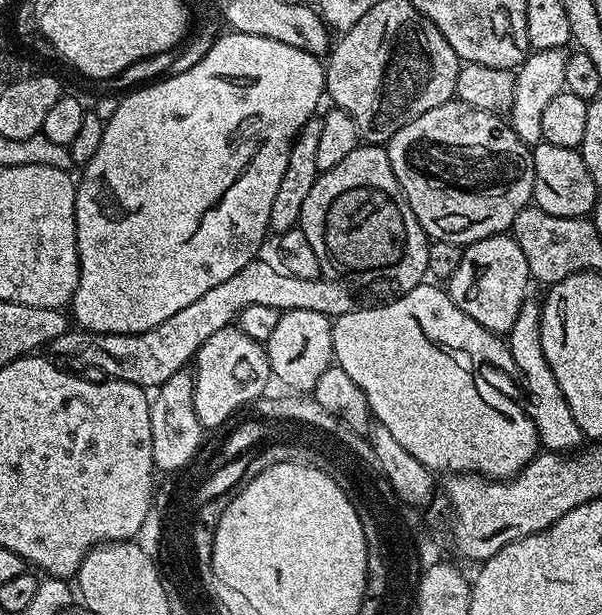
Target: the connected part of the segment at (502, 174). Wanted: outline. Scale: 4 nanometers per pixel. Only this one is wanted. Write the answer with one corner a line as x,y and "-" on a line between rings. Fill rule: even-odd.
453,100
442,104
438,108
430,108
430,112
422,112
418,120
410,120
406,128
399,130
397,134
386,143
388,159
394,168
394,176
418,220
418,224
432,240
450,240
454,244
465,247
471,242
482,240
491,234
505,233
511,227
512,221
522,212
524,206
532,202
532,189
534,188
534,160
529,146
512,131
511,125
501,115
482,112
478,108
470,108
466,103

